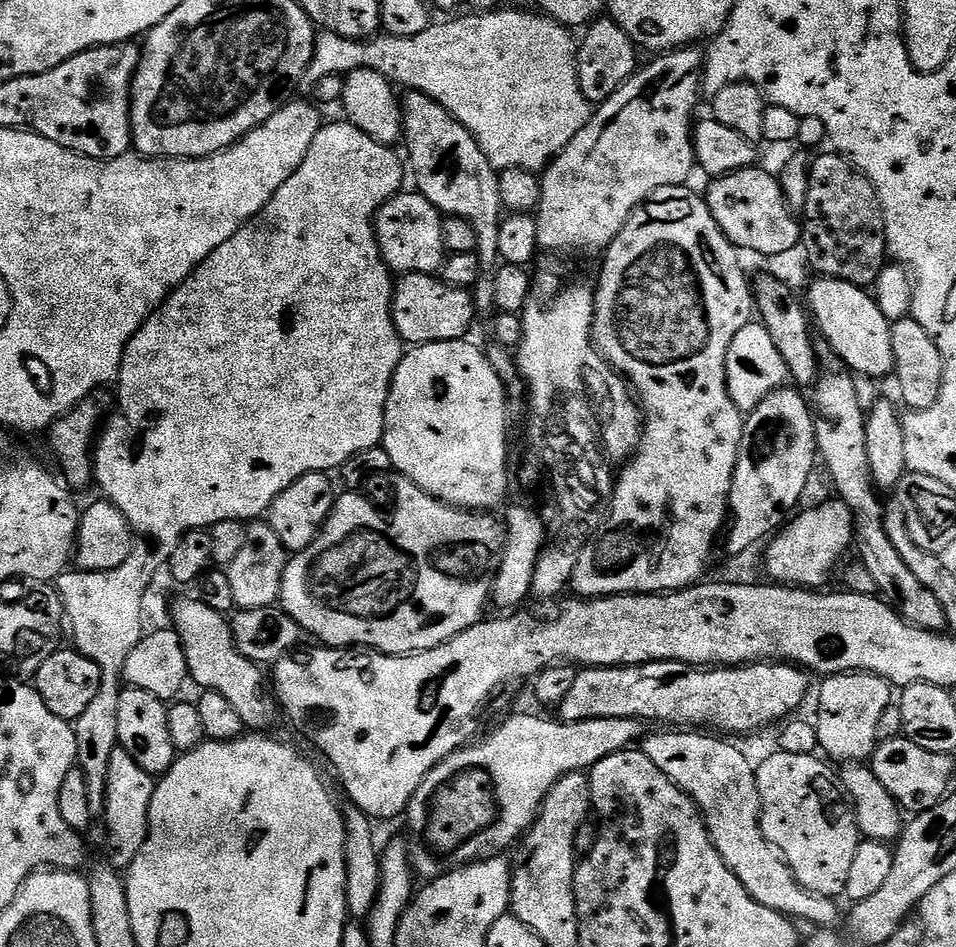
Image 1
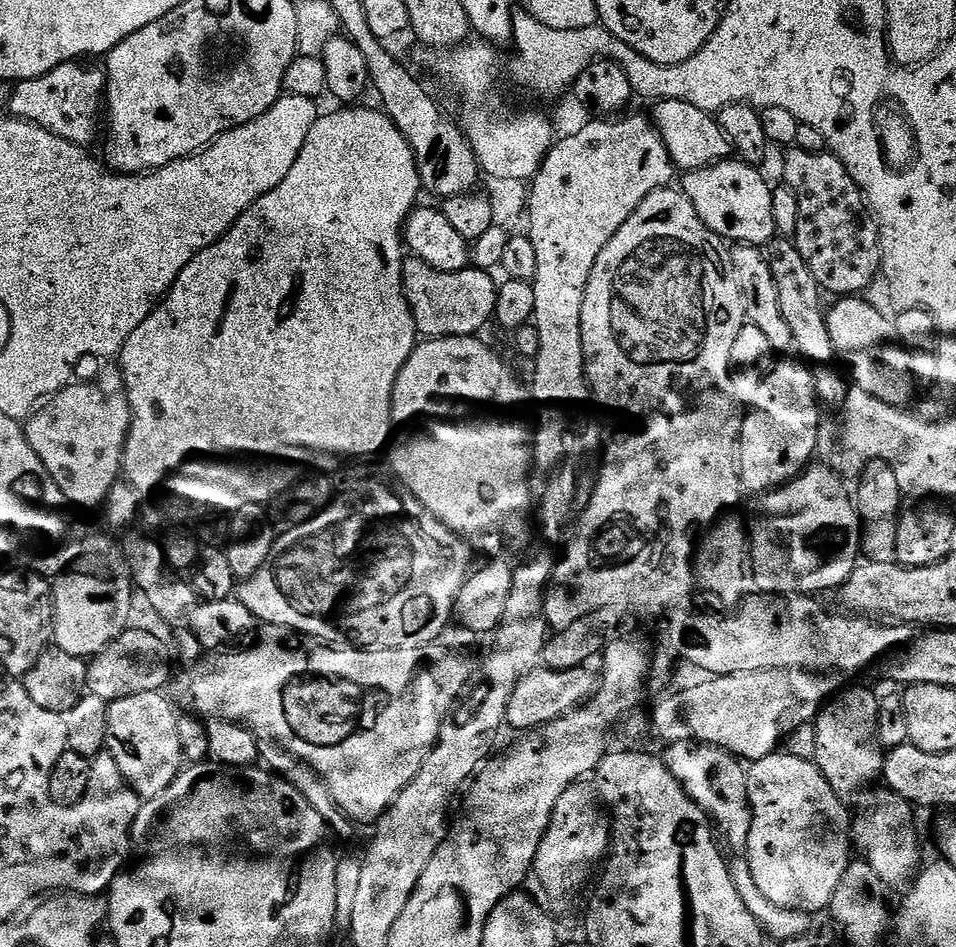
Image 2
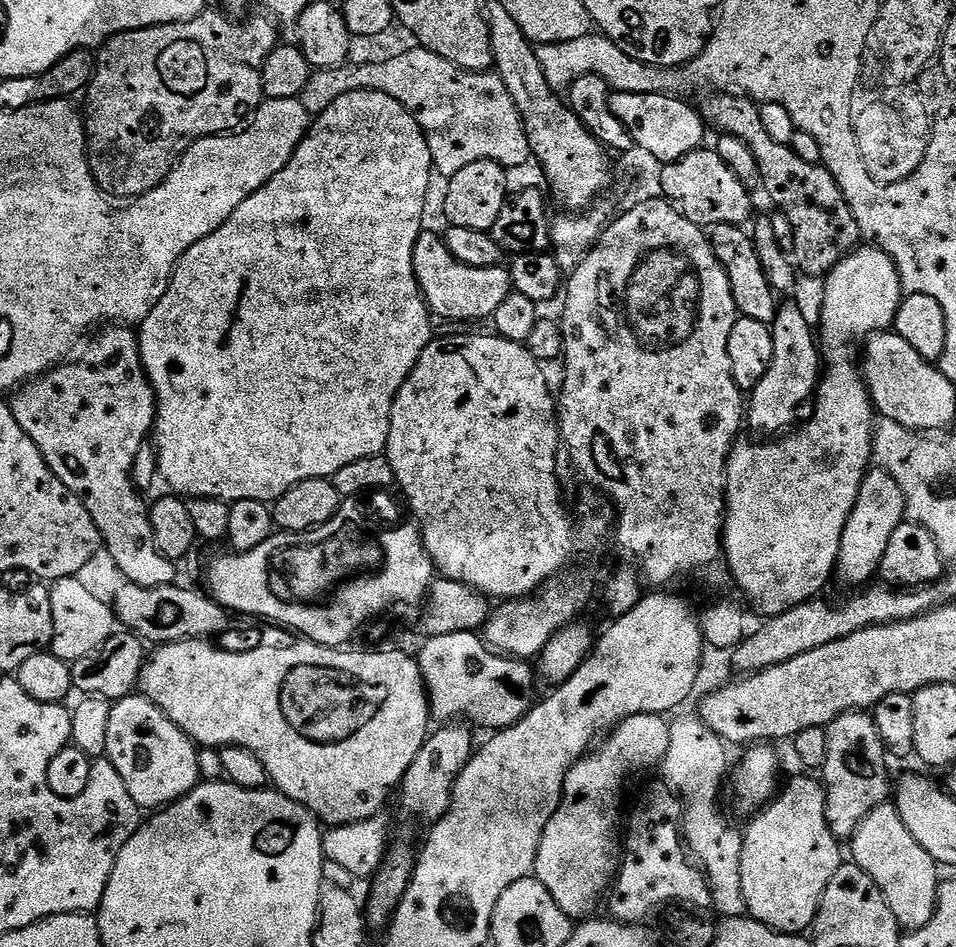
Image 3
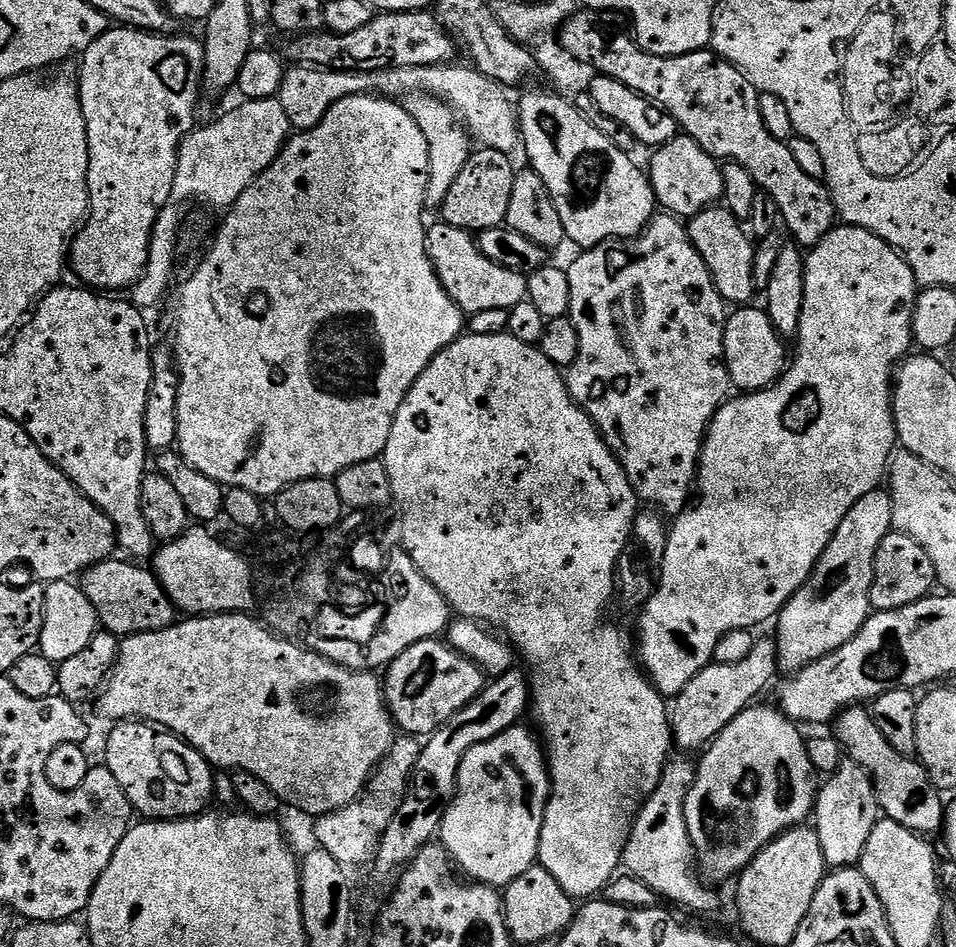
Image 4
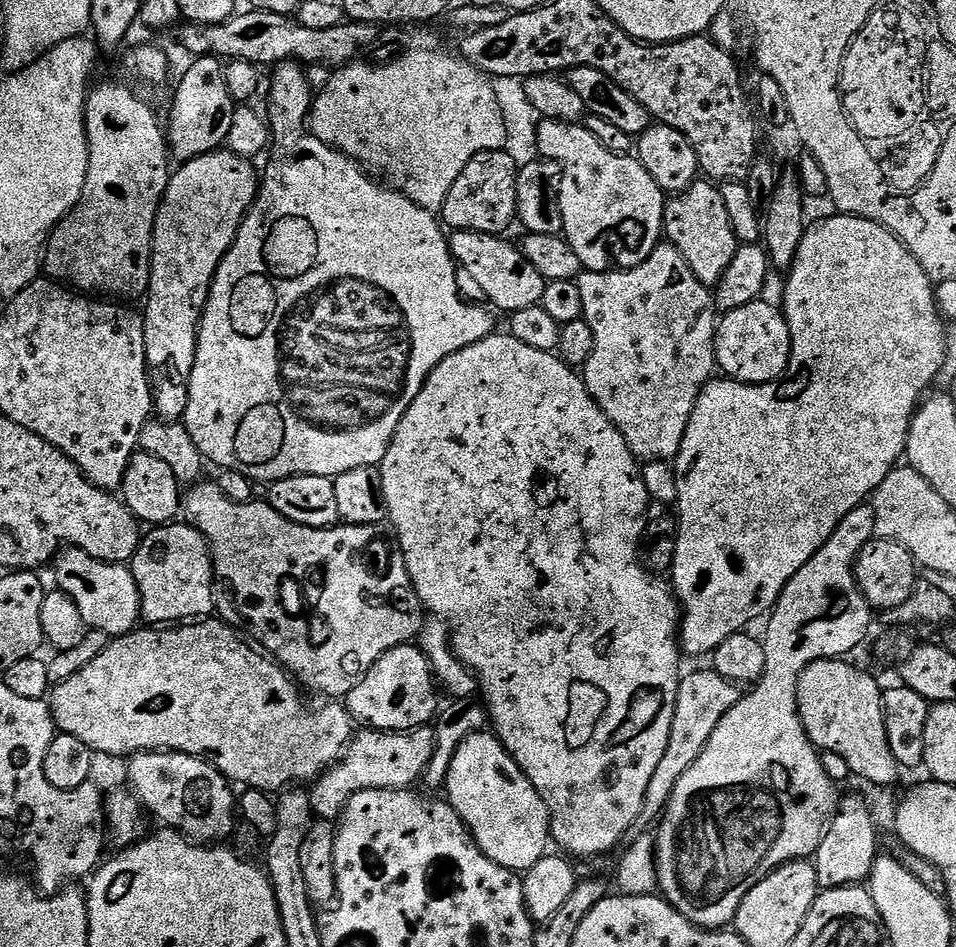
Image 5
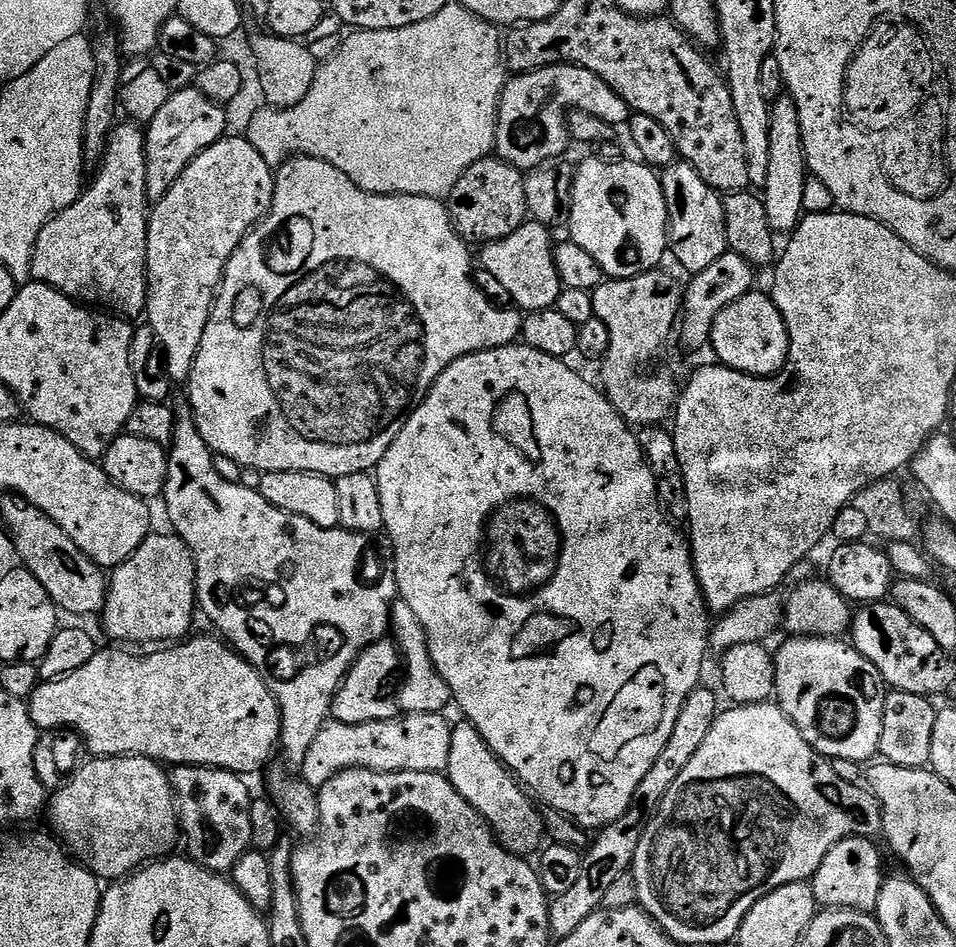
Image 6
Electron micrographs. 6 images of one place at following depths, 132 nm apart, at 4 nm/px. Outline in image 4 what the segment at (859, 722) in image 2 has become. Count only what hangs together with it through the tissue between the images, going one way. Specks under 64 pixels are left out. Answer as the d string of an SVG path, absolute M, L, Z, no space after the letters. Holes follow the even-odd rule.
M845 759L844 763L838 766L835 774L827 777L823 783L816 798L814 827L818 834L818 842L822 842L825 865L832 870L859 865L862 850L866 850L866 842L870 838L870 830L874 830L874 826L882 819L880 798L876 786L868 771L861 764L855 764L850 759Z

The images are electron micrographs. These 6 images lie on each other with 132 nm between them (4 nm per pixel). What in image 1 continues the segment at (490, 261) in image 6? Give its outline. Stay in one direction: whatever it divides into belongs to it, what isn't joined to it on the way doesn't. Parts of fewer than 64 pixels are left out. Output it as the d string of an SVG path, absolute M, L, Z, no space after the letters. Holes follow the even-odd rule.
M409 272L395 281L392 293L392 321L405 345L419 346L434 342L464 340L467 332L472 328L472 319L477 319L477 316L471 291L450 286L435 275L427 272Z

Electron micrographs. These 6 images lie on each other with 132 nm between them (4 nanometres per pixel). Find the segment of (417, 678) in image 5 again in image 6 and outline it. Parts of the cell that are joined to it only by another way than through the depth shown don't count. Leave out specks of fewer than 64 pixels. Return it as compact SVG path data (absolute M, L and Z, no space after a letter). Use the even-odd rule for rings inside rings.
M391 639L379 640L377 644L372 644L365 648L357 656L352 664L351 670L344 675L344 680L340 683L340 689L336 691L336 697L332 703L331 719L341 720L347 724L365 724L375 720L394 720L398 715L398 677L402 672L402 652Z

